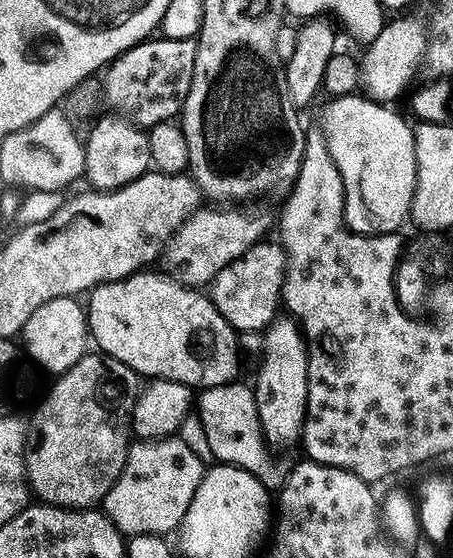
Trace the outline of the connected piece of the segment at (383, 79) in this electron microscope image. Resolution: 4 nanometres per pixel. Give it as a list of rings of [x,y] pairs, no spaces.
[[[396,16],[382,28],[382,32],[378,32],[378,36],[374,41],[367,43],[364,58],[359,59],[360,63],[360,85],[363,93],[375,102],[392,104],[394,100],[403,92],[408,81],[415,74],[416,69],[421,69],[424,50],[428,46],[429,35],[426,33],[425,23],[419,22],[416,18],[400,18],[404,16]]]

